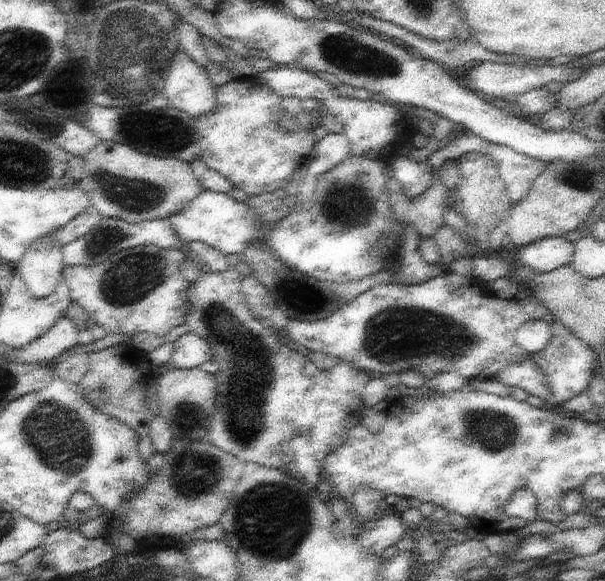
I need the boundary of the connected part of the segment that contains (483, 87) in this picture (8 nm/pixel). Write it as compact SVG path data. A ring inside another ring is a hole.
M481 62L480 65L468 69L467 73L461 77L460 83L473 93L480 94L488 99L496 97L504 97L506 95L523 95L528 91L537 88L543 88L544 85L549 85L553 81L557 83L572 82L584 74L578 67L573 67L570 64L561 65L542 65L532 66L527 63L517 64L504 64L495 62Z

